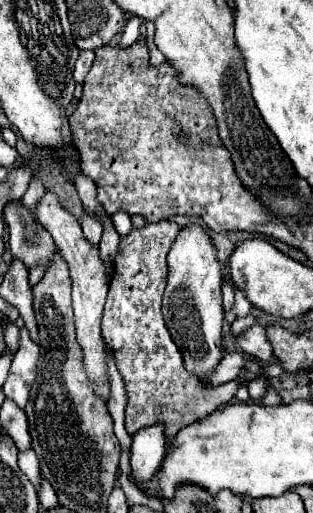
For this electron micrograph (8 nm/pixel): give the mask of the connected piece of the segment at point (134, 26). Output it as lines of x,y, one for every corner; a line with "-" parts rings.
131,16
129,22
127,22
127,26
125,26
125,30
123,30
123,34
121,34
121,40
119,40
117,46
125,46
125,44
137,42
137,38
139,38
139,26
141,26
143,22
145,22
145,20
139,18
139,16

